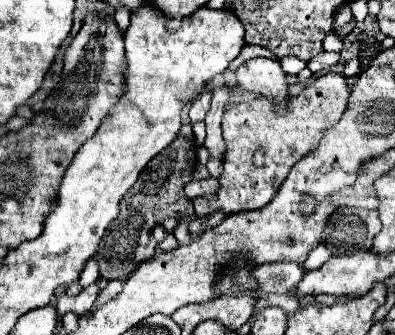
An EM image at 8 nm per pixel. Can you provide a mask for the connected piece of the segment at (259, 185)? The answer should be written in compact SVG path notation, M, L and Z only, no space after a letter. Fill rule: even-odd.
M329 71L329 73L327 73L327 75L321 75L321 77L317 77L317 81L313 81L313 83L309 83L309 85L307 85L307 87L305 87L305 89L303 89L303 91L301 91L301 95L297 95L297 97L289 97L289 99L287 99L287 107L285 107L285 113L275 113L275 111L273 111L273 99L267 99L267 97L257 97L257 99L253 99L253 101L247 101L247 103L239 103L239 105L233 105L233 107L231 107L231 109L227 109L227 111L225 111L225 115L223 115L223 137L225 137L225 143L227 143L227 151L225 151L225 157L223 157L223 167L225 167L225 169L223 169L223 173L221 173L221 177L219 177L219 189L217 189L217 193L213 193L213 195L203 195L203 197L195 197L195 199L193 199L193 201L191 201L191 203L193 203L193 207L195 207L195 213L197 213L197 217L205 217L205 215L209 215L209 213L211 213L211 211L223 211L223 213L227 213L227 215L231 215L231 213L241 213L241 211L253 211L253 209L261 209L261 207L265 207L265 205L267 205L267 203L269 203L269 201L271 201L271 199L273 199L273 197L275 197L275 193L277 193L277 191L279 191L279 187L281 187L281 183L283 183L283 181L285 181L285 177L287 177L287 175L289 175L289 171L291 171L291 167L293 167L293 165L295 165L295 163L297 163L297 161L299 161L299 159L301 159L301 157L305 157L305 155L307 155L307 153L309 153L309 151L313 151L313 149L315 149L315 147L317 147L317 143L319 143L319 139L321 139L321 133L323 133L323 131L325 131L325 129L327 129L327 127L331 127L331 125L333 125L333 123L335 123L335 121L337 121L337 119L339 119L339 117L341 117L341 113L343 113L343 111L345 111L345 107L347 107L347 99L349 99L349 87L347 87L347 79L345 79L345 77L343 77L343 75L339 75L339 73L331 73L331 71ZM257 149L263 149L263 151L265 151L265 165L264 165L264 164L259 164L259 163L263 163L263 161L260 161L260 160L261 160L261 158L259 158L259 152L260 152L260 153L261 153L261 154L262 154L262 156L263 156L263 152L262 152L262 151L257 151Z

